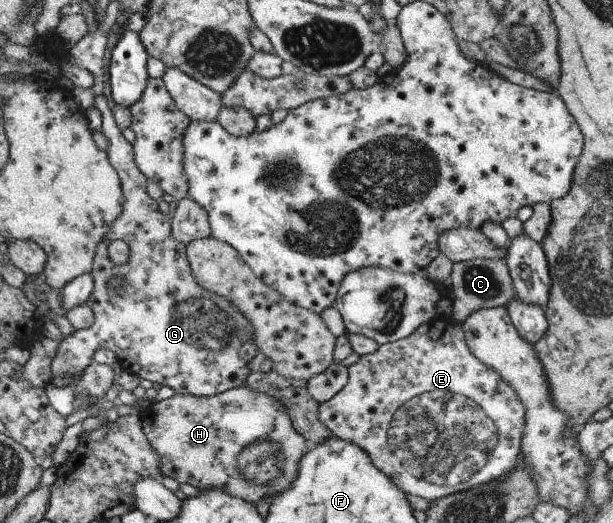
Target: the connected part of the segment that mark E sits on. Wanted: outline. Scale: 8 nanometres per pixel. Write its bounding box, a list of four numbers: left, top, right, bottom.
[317,316,524,502]

